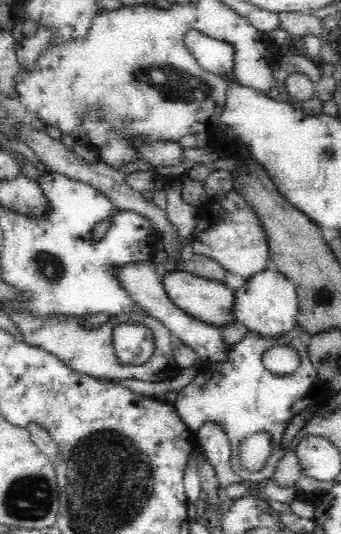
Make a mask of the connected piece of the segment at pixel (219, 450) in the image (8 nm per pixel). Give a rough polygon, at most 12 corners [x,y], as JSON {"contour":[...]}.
{"contour":[[205,422],[195,439],[215,469],[219,488],[241,482],[230,466],[227,435]]}

